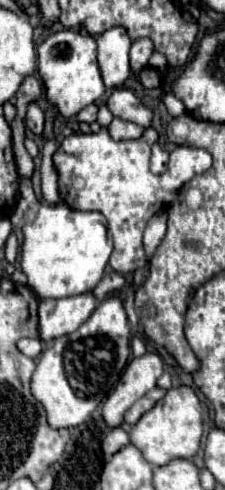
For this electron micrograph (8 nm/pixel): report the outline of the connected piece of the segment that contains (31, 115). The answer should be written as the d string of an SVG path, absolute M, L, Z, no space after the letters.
M31 102L31 104L27 106L25 122L27 122L27 126L29 126L35 134L41 134L41 132L43 132L43 126L45 126L45 114L43 114L43 110L37 106L37 102Z

